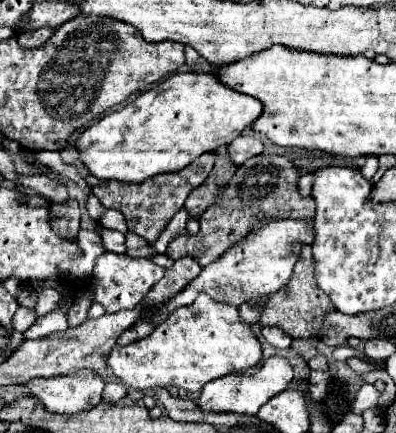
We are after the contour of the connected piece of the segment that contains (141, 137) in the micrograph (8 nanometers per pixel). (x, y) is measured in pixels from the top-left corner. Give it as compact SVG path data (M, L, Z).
M174 73L136 101L90 125L76 147L94 177L142 183L160 173L180 171L202 153L230 145L262 115L262 109L258 99L224 87L216 73Z

